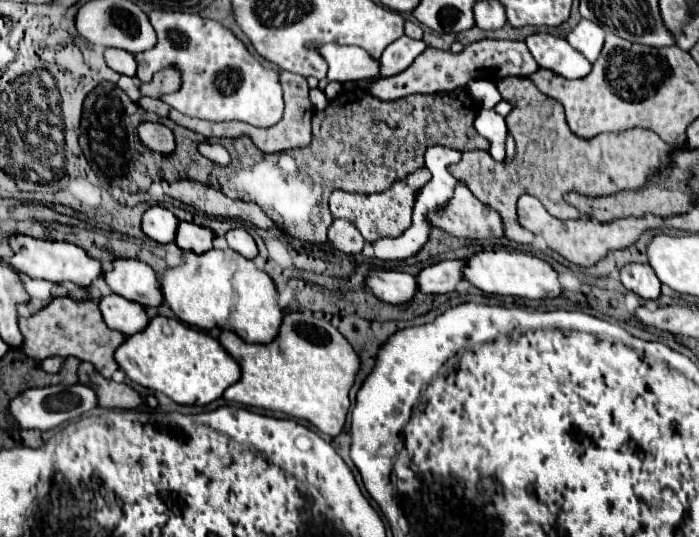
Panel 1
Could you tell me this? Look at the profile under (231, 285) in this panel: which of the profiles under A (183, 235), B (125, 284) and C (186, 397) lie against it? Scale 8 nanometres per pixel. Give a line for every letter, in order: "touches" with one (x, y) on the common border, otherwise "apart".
A: touches (198, 254)
B: touches (161, 289)
C: touches (191, 325)

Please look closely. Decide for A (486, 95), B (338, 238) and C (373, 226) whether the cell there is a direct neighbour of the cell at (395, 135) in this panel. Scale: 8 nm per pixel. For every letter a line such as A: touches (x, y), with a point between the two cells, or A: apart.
A: touches (473, 97)
B: touches (327, 230)
C: touches (367, 194)

